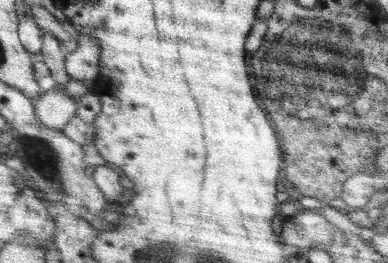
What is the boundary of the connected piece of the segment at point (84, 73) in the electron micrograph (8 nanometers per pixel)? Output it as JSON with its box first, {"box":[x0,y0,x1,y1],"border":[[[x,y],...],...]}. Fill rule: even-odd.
{"box":[65,32,100,89],"border":[[[77,32],[80,44],[76,51],[65,56],[65,70],[70,79],[82,81],[89,89],[92,82],[99,76],[100,44],[88,34]]]}

